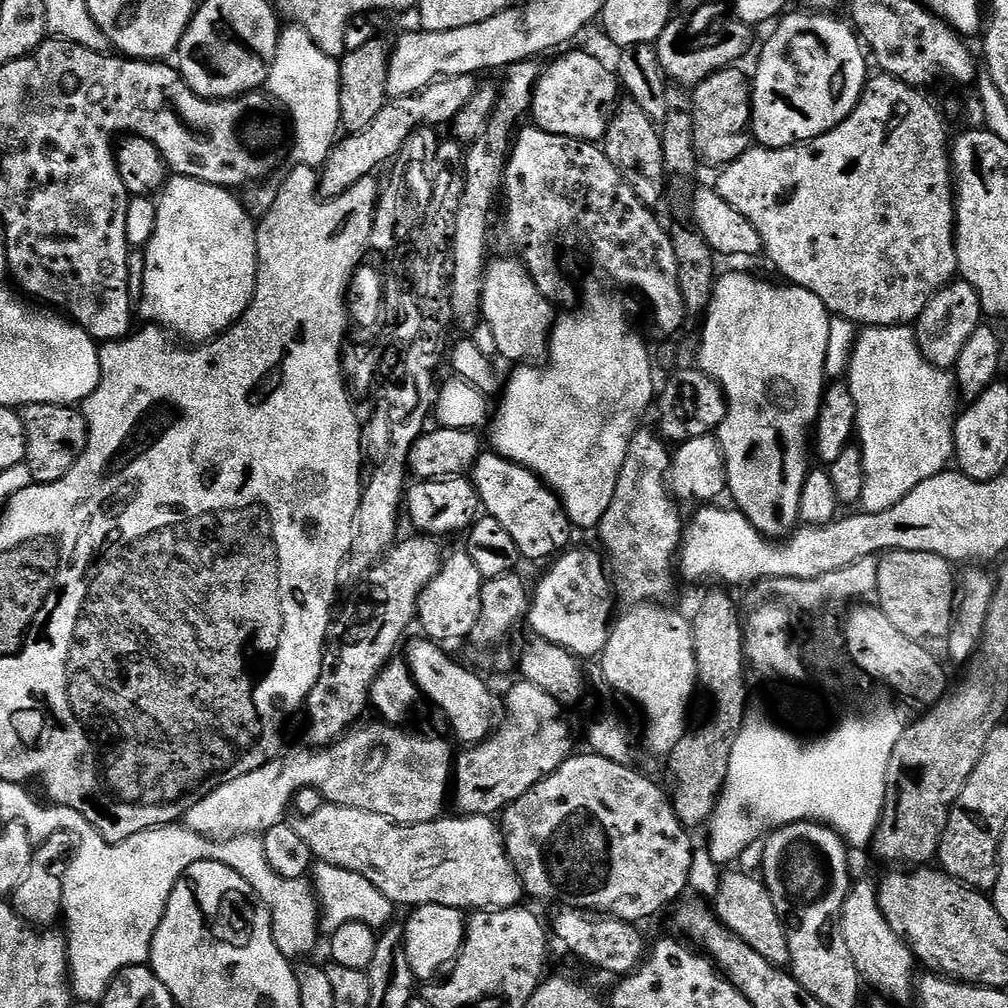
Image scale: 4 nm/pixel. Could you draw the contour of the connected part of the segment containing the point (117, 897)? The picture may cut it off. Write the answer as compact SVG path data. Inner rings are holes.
M57 807L55 811L56 813L52 816L51 827L61 832L73 833L75 839L78 841L64 870L64 910L62 913L63 923L68 923L68 928L66 927L66 939L68 941L68 974L70 977L70 987L72 989L73 997L75 997L77 1001L85 1000L86 1003L93 1003L92 1005L95 1005L97 1002L104 999L104 995L110 986L110 982L118 975L119 972L121 972L122 969L129 968L135 964L147 965L149 963L152 955L152 939L158 930L158 926L162 922L170 894L174 890L176 883L180 881L180 875L182 875L187 868L192 866L194 862L211 860L213 859L213 856L219 864L230 866L230 870L236 872L237 875L244 878L247 884L254 890L256 896L259 897L263 904L270 910L272 918L271 930L274 934L275 945L278 946L279 952L282 953L284 957L289 960L295 960L295 958L308 954L315 948L318 936L320 937L320 911L319 902L313 889L313 885L311 884L311 881L305 877L298 879L281 878L281 876L279 876L267 862L266 851L263 849L263 842L259 835L245 834L242 836L229 836L227 838L217 839L215 841L216 852L212 852L213 841L209 839L209 837L200 836L198 833L190 831L188 828L181 826L179 823L175 823L166 824L162 828L151 828L142 834L134 834L130 838L123 840L120 844L111 844L108 840L104 839L103 834L101 834L97 828L94 828L92 823L86 817L82 814L78 814L78 810Z

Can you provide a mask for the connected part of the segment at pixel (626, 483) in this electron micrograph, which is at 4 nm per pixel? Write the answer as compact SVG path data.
M638 430L634 434L630 450L626 450L626 462L622 466L622 474L618 474L618 486L614 486L610 510L606 510L598 529L610 565L615 595L619 599L621 596L628 606L667 601L667 596L675 590L674 561L680 551L685 525L676 509L677 501L666 483L669 445L655 431L644 431Z

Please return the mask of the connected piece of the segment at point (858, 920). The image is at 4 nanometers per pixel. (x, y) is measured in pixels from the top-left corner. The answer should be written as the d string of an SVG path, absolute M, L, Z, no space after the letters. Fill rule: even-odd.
M857 879L848 891L844 905L842 906L842 914L840 915L839 924L842 926L842 938L846 938L846 947L850 949L850 958L854 958L854 966L860 971L861 981L865 985L868 984L879 995L887 998L889 1001L904 1000L908 995L914 992L914 976L912 980L912 971L918 968L918 961L912 955L911 948L908 947L906 941L898 938L898 934L894 934L894 930L890 930L890 922L886 922L886 918L880 909L880 903L876 901L876 893L878 891L875 883L871 884L868 880Z

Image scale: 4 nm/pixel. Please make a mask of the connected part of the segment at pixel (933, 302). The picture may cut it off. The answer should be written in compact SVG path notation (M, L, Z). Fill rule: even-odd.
M957 278L938 294L931 296L926 310L922 310L922 314L916 319L916 345L932 364L939 368L955 369L962 350L970 342L970 334L974 334L974 330L980 327L981 323L982 309L974 286L970 286L970 282L962 278Z

